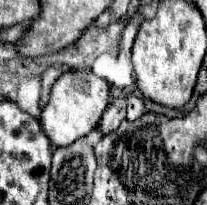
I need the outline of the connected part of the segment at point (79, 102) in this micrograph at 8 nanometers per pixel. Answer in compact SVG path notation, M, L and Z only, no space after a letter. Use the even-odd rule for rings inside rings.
M86 70L86 72L64 72L52 86L50 92L50 100L42 110L42 118L40 124L46 132L46 136L58 146L70 146L74 144L74 140L86 136L88 132L92 132L98 122L102 112L108 108L110 104L110 88L108 82L100 76L96 76L94 72Z

